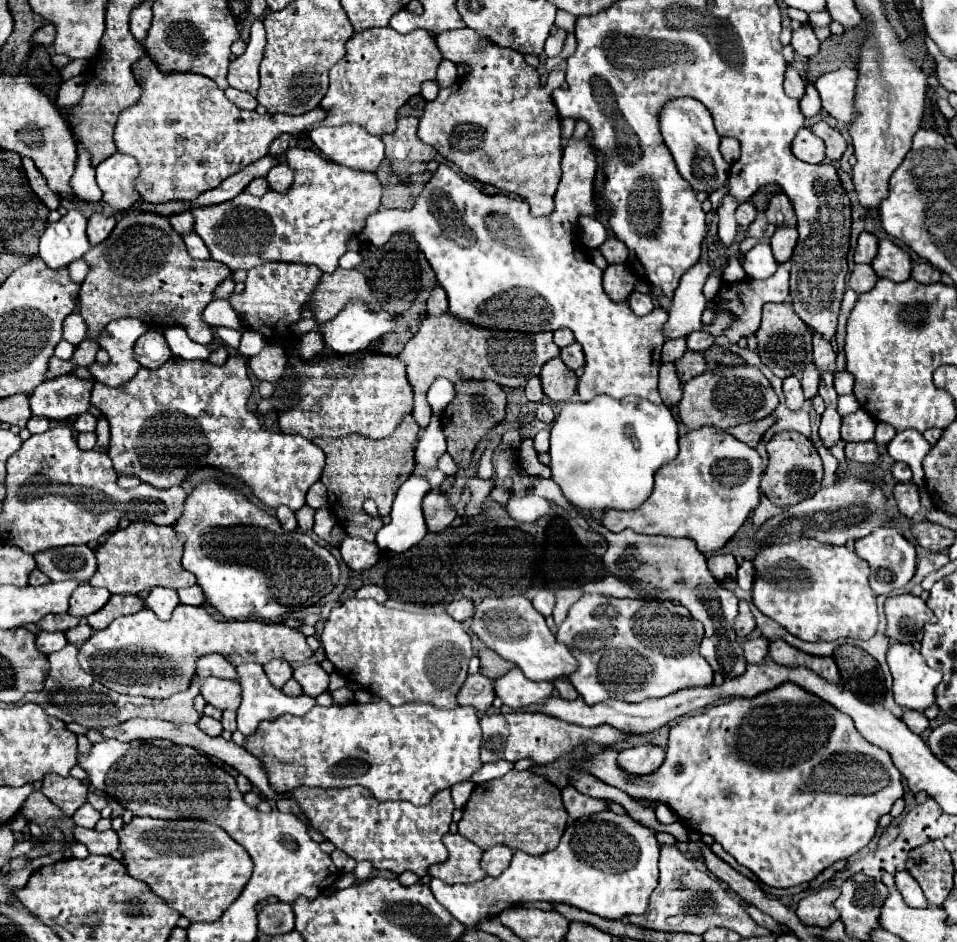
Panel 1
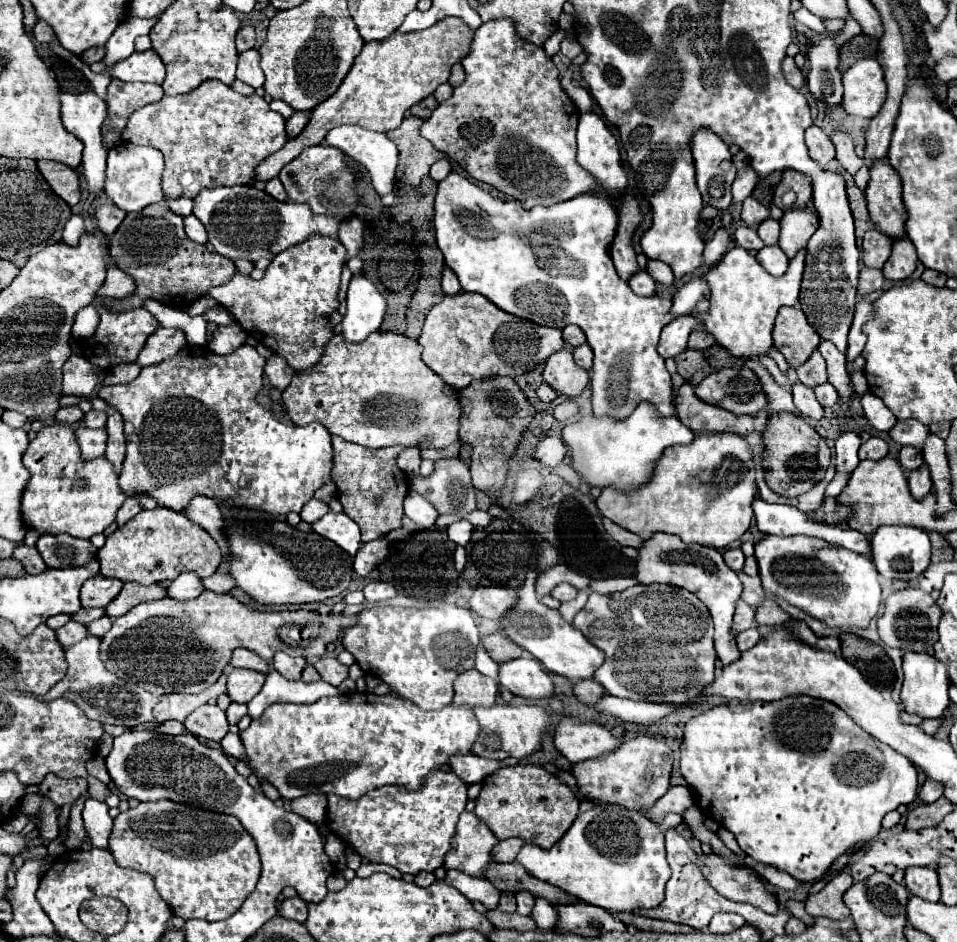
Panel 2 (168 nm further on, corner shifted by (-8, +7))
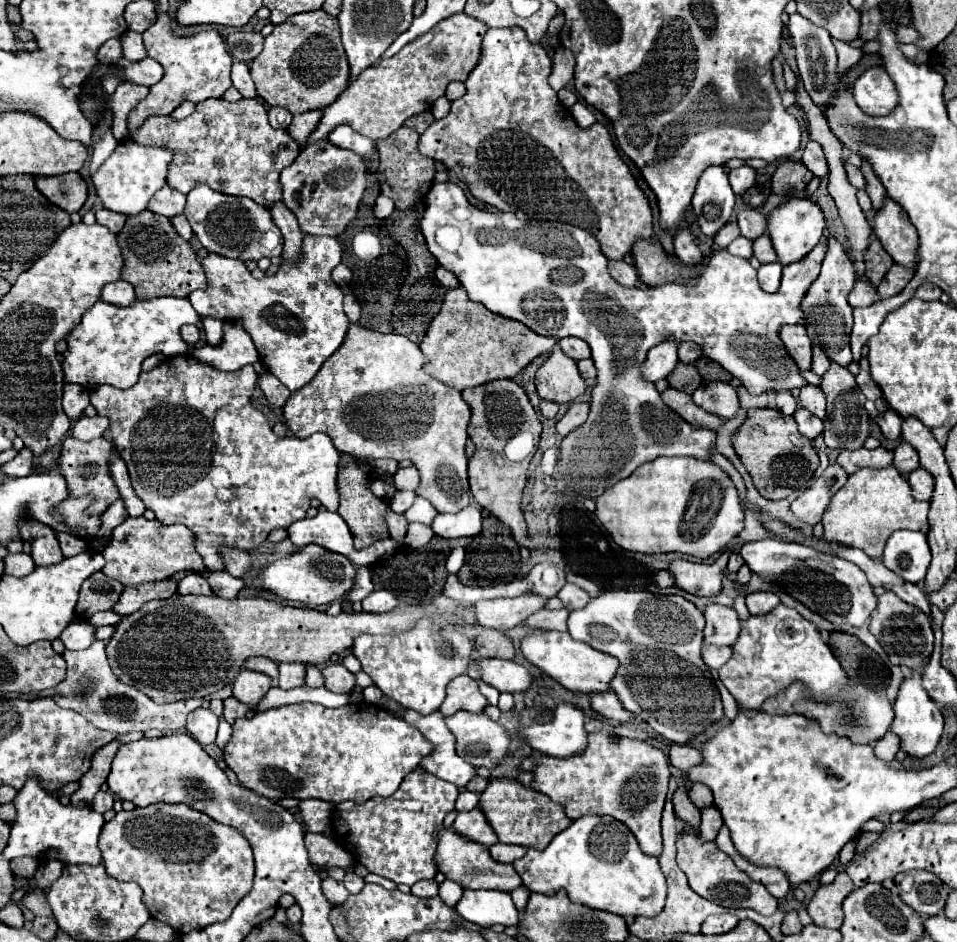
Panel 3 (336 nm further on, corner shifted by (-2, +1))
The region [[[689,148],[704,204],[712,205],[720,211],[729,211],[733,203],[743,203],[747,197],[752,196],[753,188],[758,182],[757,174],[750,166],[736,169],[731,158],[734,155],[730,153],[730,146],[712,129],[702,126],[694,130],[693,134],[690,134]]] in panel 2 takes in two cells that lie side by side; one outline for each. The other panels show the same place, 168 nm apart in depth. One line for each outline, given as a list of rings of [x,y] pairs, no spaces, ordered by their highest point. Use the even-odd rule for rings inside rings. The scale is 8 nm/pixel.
[[[702,126],[690,134],[689,148],[694,161],[696,182],[704,204],[712,205],[720,211],[729,211],[732,206],[732,183],[738,171],[731,158],[734,155],[730,153],[730,146],[712,129]]]
[[[752,167],[739,168],[732,183],[732,204],[743,203],[747,197],[752,196],[757,182],[758,177]]]

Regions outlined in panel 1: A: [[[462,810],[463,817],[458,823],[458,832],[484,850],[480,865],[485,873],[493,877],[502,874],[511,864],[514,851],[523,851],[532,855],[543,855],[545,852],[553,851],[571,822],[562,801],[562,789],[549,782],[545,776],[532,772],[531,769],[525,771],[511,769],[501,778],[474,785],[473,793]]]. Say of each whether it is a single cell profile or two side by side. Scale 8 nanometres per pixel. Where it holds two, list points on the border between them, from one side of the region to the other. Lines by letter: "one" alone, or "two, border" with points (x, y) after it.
A: two, border (484, 851), (490, 845), (498, 844), (508, 845), (513, 851)

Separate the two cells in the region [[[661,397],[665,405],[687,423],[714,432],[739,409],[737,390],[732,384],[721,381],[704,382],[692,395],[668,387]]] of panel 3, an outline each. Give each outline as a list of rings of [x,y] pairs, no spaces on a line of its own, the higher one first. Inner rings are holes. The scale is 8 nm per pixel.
[[[721,381],[702,383],[692,398],[696,405],[723,420],[731,419],[739,409],[737,390],[732,384]]]
[[[668,387],[661,393],[661,397],[667,407],[670,407],[675,413],[681,415],[687,423],[695,427],[718,432],[719,428],[723,425],[723,419],[708,413],[702,407],[696,405],[692,395],[688,393]]]

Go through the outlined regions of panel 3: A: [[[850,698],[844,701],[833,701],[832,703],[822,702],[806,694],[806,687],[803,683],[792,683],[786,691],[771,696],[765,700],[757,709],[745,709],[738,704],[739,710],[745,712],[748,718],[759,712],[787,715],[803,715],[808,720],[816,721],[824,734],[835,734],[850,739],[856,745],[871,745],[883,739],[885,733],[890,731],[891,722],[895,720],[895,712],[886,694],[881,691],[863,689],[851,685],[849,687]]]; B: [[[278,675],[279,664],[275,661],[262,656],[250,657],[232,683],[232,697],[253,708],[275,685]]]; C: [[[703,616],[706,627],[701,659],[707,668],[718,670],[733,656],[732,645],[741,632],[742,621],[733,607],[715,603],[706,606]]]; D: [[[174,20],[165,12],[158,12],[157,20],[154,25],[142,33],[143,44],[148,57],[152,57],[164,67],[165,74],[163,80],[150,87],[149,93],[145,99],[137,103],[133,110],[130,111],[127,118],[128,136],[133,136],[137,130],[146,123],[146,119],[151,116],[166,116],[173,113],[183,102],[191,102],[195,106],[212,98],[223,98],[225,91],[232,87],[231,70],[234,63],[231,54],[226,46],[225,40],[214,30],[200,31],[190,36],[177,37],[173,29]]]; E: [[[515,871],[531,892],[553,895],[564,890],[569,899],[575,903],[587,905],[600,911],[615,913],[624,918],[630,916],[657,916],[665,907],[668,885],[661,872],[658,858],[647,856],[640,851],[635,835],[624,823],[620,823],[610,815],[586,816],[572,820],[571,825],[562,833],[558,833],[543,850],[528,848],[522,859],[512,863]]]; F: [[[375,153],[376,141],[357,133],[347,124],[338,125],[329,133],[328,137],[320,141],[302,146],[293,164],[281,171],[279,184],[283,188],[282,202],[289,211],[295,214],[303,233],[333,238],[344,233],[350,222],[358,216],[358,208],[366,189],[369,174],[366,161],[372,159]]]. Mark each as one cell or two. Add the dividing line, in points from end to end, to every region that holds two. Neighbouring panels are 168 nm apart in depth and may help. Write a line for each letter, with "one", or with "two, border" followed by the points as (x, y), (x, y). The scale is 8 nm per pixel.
A: one
B: two, border (244, 669), (249, 668), (262, 672), (274, 682)
C: two, border (704, 644), (712, 643), (731, 646)
D: one
E: one
F: two, border (325, 138), (343, 148), (353, 150), (366, 160)

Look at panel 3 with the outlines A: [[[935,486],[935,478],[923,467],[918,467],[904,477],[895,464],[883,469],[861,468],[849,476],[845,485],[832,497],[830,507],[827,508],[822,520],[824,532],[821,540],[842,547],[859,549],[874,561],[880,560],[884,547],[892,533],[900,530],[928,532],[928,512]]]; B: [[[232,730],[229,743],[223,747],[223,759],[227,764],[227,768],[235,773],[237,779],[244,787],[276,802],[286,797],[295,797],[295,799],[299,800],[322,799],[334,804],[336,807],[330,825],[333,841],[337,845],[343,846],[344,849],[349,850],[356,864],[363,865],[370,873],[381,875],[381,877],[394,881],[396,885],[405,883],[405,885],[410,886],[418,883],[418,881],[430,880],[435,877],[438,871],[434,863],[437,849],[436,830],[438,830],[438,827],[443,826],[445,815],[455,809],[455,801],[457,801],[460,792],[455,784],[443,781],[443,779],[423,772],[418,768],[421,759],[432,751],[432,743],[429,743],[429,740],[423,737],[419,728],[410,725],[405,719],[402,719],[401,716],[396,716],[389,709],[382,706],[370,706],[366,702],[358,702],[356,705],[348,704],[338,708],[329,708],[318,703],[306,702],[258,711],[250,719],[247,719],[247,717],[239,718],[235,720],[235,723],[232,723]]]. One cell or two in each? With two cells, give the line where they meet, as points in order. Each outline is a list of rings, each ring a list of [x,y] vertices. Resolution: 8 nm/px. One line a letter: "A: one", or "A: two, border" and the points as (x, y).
A: two, border (907, 477), (912, 495), (917, 500), (929, 502)
B: two, border (417, 767), (388, 796), (375, 795), (362, 803), (345, 800), (335, 805)

